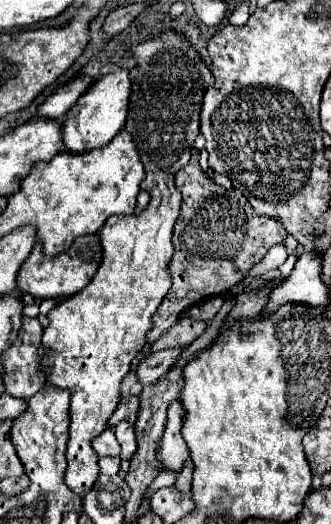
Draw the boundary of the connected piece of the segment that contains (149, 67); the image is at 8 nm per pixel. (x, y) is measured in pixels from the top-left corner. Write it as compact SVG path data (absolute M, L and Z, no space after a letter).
M172 31L148 39L146 43L134 47L132 53L138 61L138 67L132 69L132 95L126 131L132 133L140 149L140 159L146 169L142 189L150 193L150 205L140 215L113 215L104 223L104 227L100 229L100 241L104 245L104 261L100 269L84 289L80 289L76 295L68 297L48 313L50 325L44 329L42 347L38 349L44 361L44 369L48 369L46 385L70 391L72 417L68 439L68 469L64 479L66 485L80 497L92 489L94 481L100 475L98 455L92 449L92 439L96 439L108 427L108 419L120 401L120 383L130 371L132 359L146 345L146 333L152 327L150 319L158 311L164 295L172 285L168 271L174 255L172 227L180 211L180 191L174 187L174 175L190 161L190 145L200 133L200 101L204 87L212 83L210 69L204 65L194 47L190 47L180 35Z

